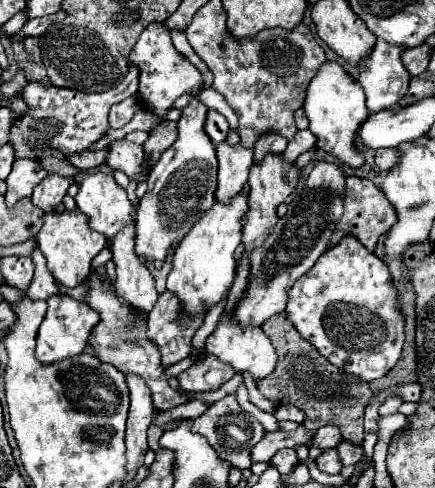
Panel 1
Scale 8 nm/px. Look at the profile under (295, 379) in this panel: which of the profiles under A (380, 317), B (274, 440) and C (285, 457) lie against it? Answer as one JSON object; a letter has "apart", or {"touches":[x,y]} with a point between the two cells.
{"A":{"touches":[320,353]},"B":{"touches":[307,428]},"C":"apart"}

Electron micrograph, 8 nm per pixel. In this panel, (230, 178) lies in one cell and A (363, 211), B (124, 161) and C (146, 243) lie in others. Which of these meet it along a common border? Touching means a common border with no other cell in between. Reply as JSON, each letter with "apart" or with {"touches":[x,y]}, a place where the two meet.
{"A":"apart","B":"apart","C":{"touches":[216,173]}}

